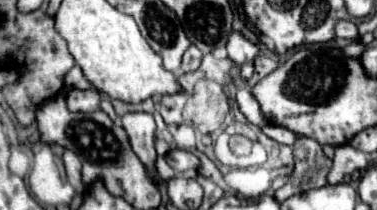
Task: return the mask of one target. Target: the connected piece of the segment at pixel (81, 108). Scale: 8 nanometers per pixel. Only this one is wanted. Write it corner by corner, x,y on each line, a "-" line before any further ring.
69,90
67,108
69,112
95,112
99,110
99,90

